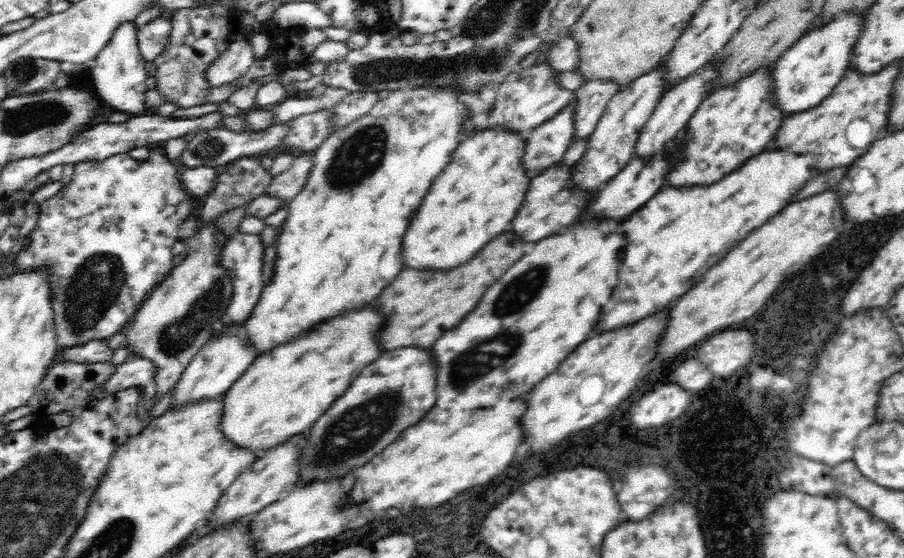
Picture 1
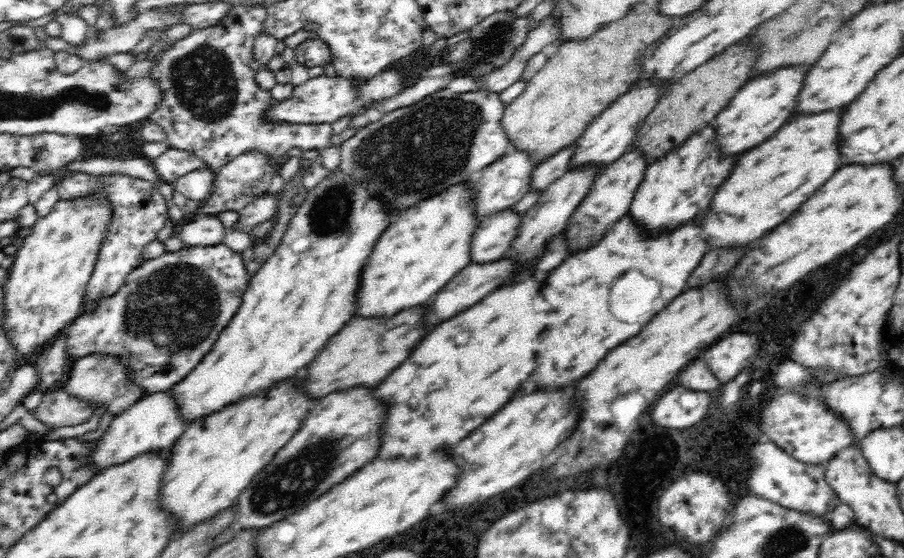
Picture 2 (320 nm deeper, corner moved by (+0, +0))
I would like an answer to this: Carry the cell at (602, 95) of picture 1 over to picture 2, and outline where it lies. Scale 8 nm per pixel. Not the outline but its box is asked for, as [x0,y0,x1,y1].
[532,145,576,190]

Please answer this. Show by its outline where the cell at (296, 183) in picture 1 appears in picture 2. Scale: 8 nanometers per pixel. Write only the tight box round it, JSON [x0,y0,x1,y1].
[231,192,279,233]

